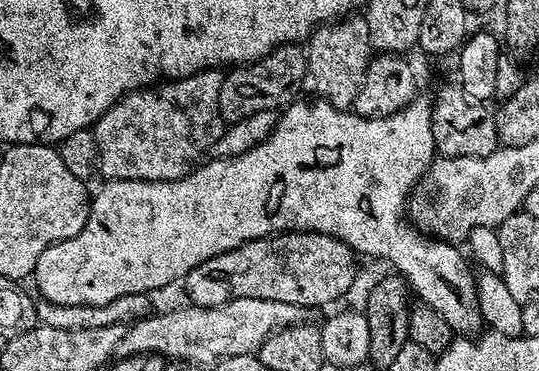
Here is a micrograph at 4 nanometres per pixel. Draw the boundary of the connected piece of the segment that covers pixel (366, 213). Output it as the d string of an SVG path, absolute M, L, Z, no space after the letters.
M417 96L413 98L411 104L397 114L393 114L391 118L363 118L361 114L339 110L323 100L315 100L316 102L300 101L293 101L279 115L276 126L264 142L260 142L254 148L250 148L238 156L233 158L213 157L213 162L205 161L203 164L189 170L183 178L170 180L169 182L105 181L103 183L104 187L97 194L95 191L94 197L91 199L88 207L88 219L82 228L82 232L78 232L78 236L67 238L50 248L46 248L46 252L42 252L34 271L36 286L40 289L39 297L43 301L53 302L54 304L97 306L98 304L110 304L110 300L118 300L118 296L130 296L131 294L151 295L153 293L152 290L160 290L163 286L170 285L171 282L179 283L191 270L198 268L198 264L210 260L214 255L230 252L250 240L267 238L270 234L283 234L293 230L309 230L319 234L329 234L340 239L357 255L363 256L363 254L366 254L374 258L381 258L384 262L389 262L392 265L389 267L393 271L399 272L404 281L408 283L411 293L415 297L417 294L420 297L417 299L423 305L434 308L434 312L438 312L438 316L442 316L442 320L446 320L446 324L450 324L453 332L460 336L479 335L482 330L480 299L476 292L476 278L474 274L468 271L469 259L464 254L465 259L460 255L461 247L459 245L451 242L442 242L429 235L422 234L415 226L406 221L408 196L412 193L416 183L420 181L420 177L426 173L428 167L432 165L437 157L436 145L434 144L434 128L432 127L433 99L431 97L423 98L423 96Z

